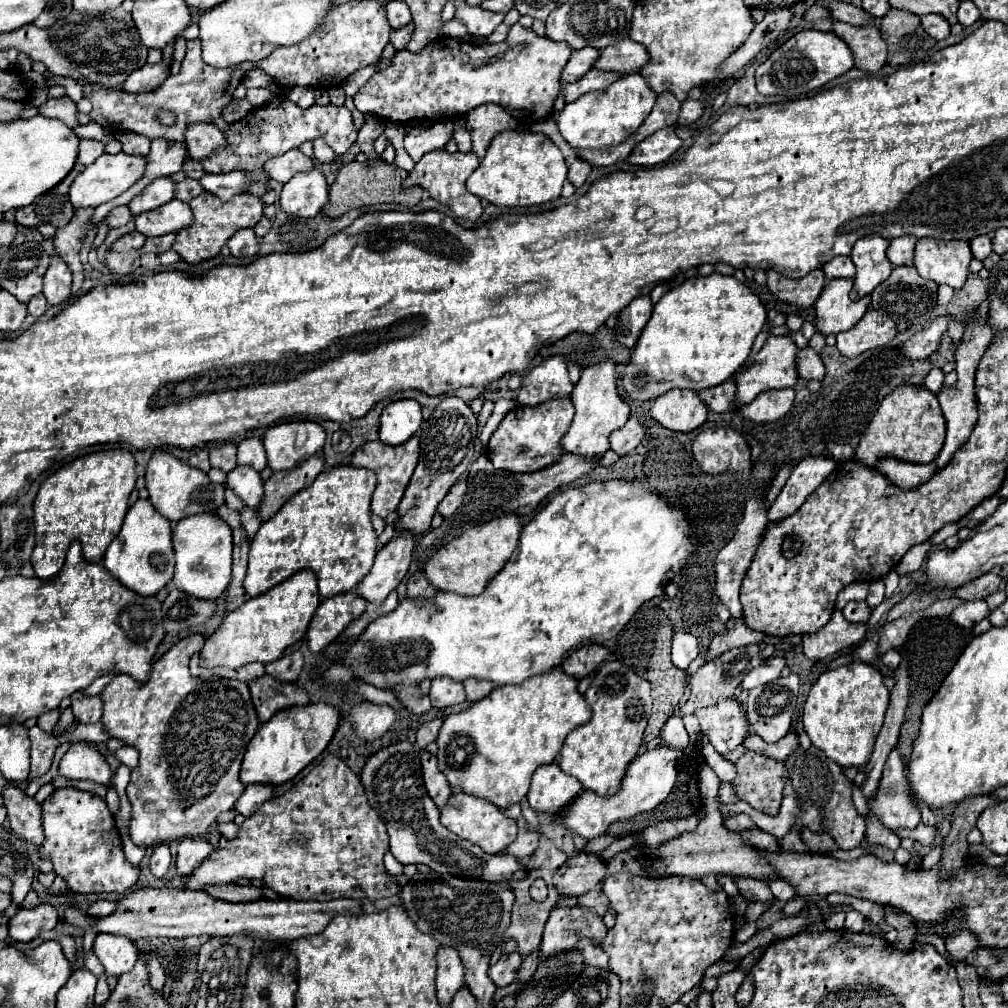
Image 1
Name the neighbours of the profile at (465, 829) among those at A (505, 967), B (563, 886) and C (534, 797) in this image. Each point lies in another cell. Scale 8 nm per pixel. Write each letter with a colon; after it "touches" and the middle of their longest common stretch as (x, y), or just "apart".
A: apart
B: apart
C: apart

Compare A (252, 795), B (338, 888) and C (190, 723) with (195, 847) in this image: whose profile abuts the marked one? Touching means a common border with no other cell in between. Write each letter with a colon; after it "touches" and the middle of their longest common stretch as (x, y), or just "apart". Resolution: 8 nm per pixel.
A: apart
B: touches (201, 862)
C: touches (191, 837)

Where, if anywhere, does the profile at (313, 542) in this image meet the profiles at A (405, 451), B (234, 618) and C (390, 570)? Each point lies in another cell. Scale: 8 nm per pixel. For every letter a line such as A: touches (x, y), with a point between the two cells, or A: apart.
A: touches (375, 484)
B: touches (286, 579)
C: touches (369, 570)

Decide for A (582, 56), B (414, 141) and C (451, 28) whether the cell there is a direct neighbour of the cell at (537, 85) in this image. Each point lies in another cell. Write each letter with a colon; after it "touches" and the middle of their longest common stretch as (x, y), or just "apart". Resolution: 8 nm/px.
A: touches (563, 67)
B: touches (442, 119)
C: touches (455, 38)

